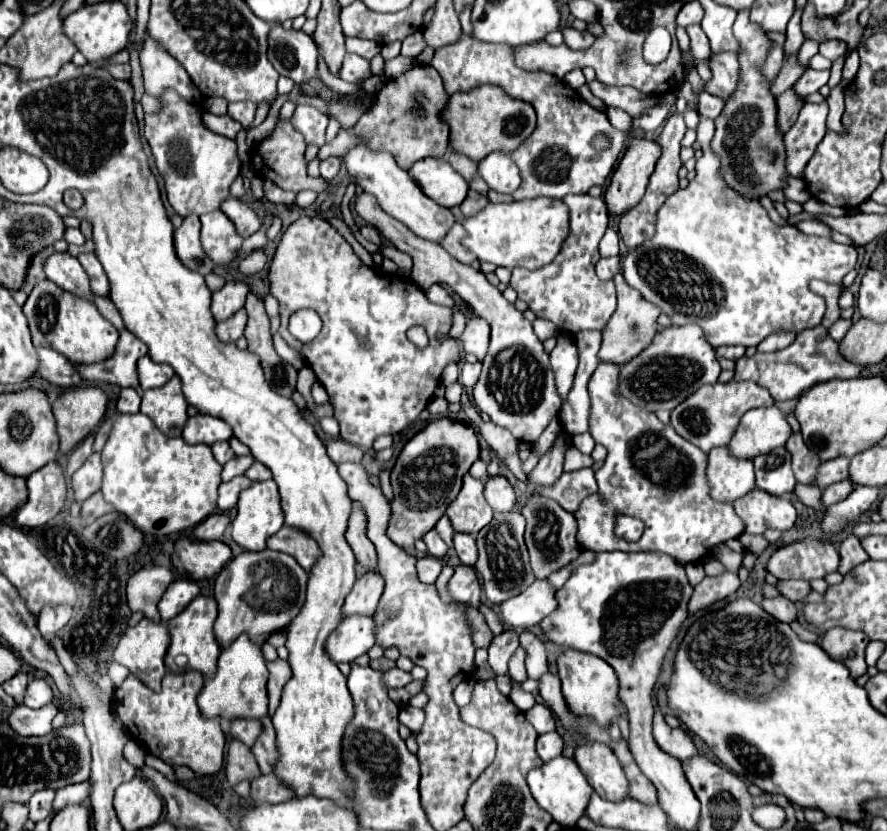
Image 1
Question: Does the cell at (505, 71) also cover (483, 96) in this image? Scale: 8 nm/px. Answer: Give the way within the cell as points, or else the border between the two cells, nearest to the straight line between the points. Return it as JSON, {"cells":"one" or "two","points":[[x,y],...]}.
{"cells":"two","points":[[450,95],[470,92],[473,88],[490,84],[491,86],[499,87],[507,96],[531,104],[536,112],[536,120]]}

